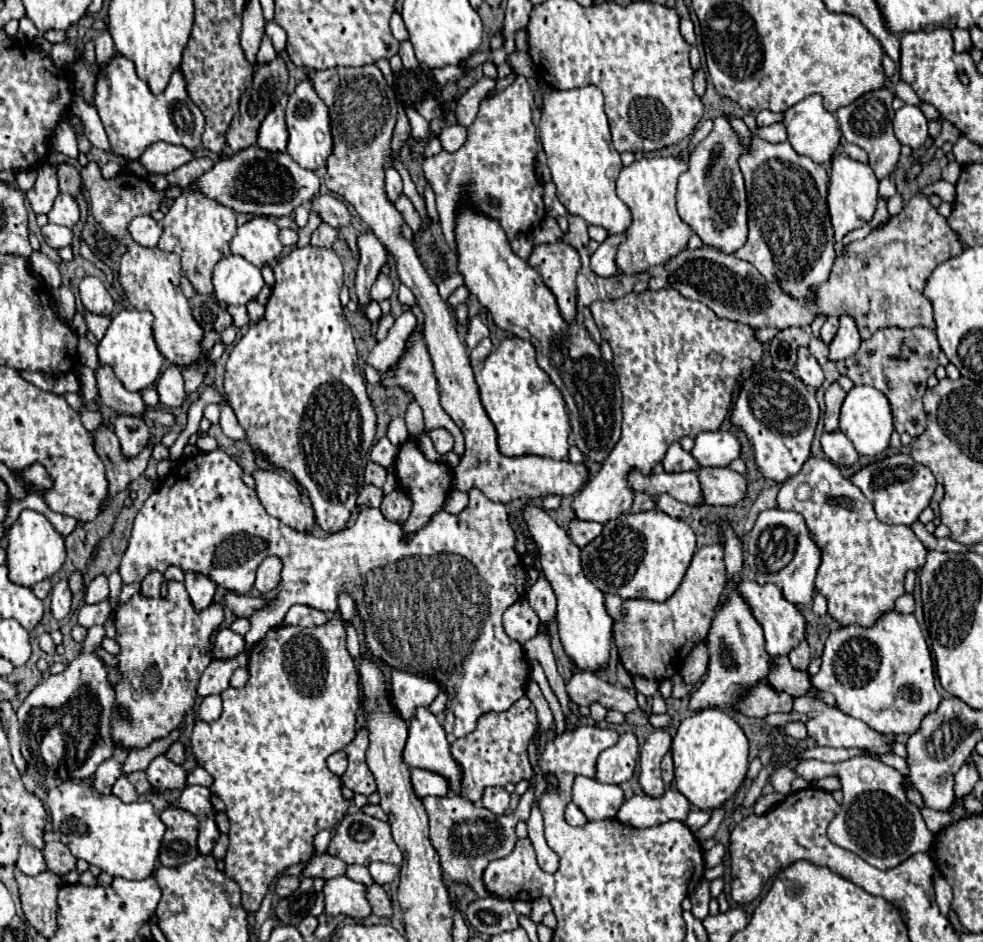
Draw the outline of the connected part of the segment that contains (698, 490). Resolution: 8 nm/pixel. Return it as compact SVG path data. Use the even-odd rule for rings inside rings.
M634 471L628 483L634 491L644 491L650 495L668 493L686 505L704 505L704 493L696 471L686 471L686 473L662 471L652 475L640 475L638 471Z

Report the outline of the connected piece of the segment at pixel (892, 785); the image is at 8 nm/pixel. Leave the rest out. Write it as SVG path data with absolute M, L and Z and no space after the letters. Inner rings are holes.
M858 755L840 763L800 759L794 771L806 781L816 781L826 775L840 779L844 803L842 811L828 827L828 837L832 843L860 855L870 865L878 869L892 869L914 853L928 851L934 843L934 833L928 831L920 809L906 799L904 777L894 767L888 767L874 757Z

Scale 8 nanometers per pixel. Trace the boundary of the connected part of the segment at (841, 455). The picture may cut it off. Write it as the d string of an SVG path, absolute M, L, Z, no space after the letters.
M824 431L824 435L822 435L822 451L826 453L826 457L830 461L834 461L836 465L842 465L842 467L852 467L860 459L854 445L840 431L836 431L836 433L826 433Z

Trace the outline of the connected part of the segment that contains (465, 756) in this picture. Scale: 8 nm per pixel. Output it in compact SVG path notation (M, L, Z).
M524 695L504 713L488 713L478 719L476 731L456 739L452 743L452 757L462 769L462 795L470 801L480 801L486 787L506 783L518 783L532 777L532 767L528 761L528 745L538 729L536 709Z

